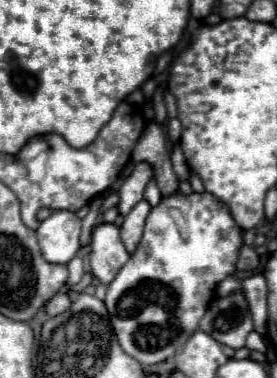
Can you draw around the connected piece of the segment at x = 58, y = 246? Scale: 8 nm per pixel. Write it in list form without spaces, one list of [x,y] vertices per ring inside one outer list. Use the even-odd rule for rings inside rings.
[[[55,210],[35,232],[43,258],[51,264],[67,264],[79,250],[81,220],[75,212]]]

